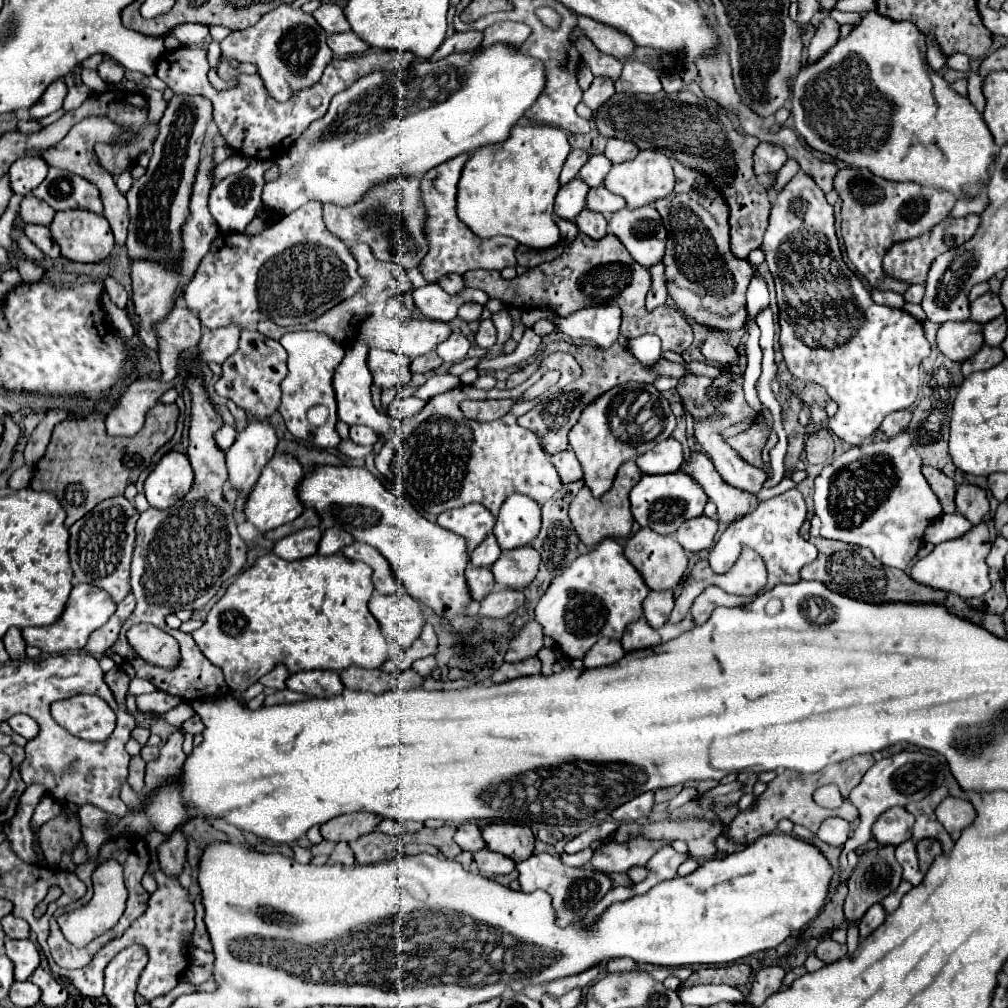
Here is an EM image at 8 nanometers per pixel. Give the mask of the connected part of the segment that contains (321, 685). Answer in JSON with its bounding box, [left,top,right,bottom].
[286,670,344,698]

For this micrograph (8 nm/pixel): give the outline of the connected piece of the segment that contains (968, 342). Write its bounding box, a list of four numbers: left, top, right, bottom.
[938,320,984,362]

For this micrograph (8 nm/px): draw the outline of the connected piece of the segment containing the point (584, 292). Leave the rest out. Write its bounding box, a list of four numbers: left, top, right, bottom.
[464,232,692,354]

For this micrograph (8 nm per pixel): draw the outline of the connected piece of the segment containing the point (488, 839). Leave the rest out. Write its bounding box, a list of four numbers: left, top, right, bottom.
[482,822,534,862]

